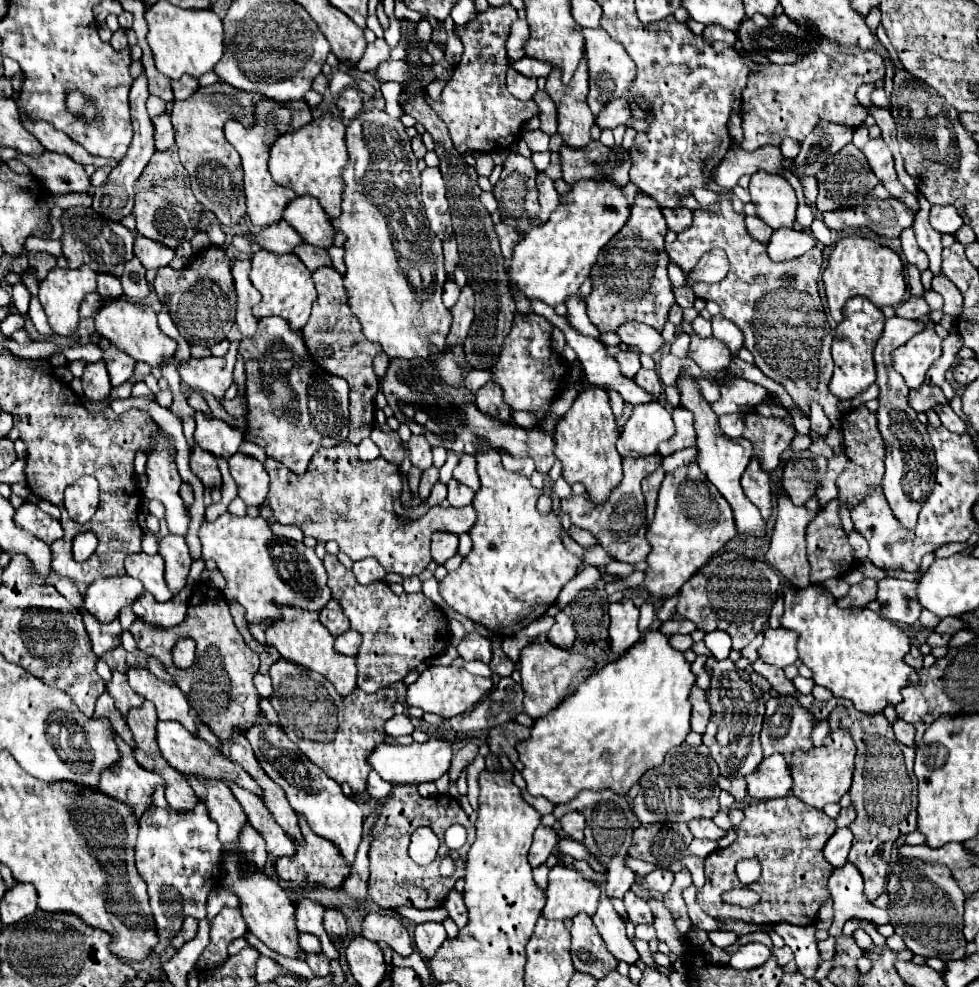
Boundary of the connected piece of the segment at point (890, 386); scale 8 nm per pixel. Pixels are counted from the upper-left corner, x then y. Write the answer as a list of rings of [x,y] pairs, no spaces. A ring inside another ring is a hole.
[[[890,317],[886,319],[886,327],[884,333],[874,349],[874,361],[876,361],[876,373],[878,373],[878,387],[880,387],[880,409],[878,409],[878,427],[880,433],[884,437],[886,443],[886,475],[884,475],[884,495],[886,501],[896,515],[904,515],[904,513],[916,513],[914,519],[908,521],[900,521],[900,525],[904,525],[906,529],[914,529],[916,527],[916,519],[918,513],[922,509],[922,505],[926,503],[926,499],[932,493],[932,485],[934,485],[934,475],[936,475],[936,463],[934,463],[934,447],[930,441],[930,433],[928,429],[916,419],[916,411],[910,407],[908,403],[908,393],[910,389],[904,385],[904,379],[896,373],[896,369],[892,367],[892,349],[904,345],[910,337],[914,337],[916,333],[920,333],[926,327],[924,321],[920,319],[904,319],[904,317]],[[932,455],[932,475],[928,473],[928,457]]]

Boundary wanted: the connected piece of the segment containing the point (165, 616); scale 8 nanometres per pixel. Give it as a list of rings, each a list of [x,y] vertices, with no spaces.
[[[184,587],[180,593],[165,603],[158,603],[152,593],[144,591],[138,599],[132,603],[132,611],[142,617],[144,621],[150,621],[154,625],[178,625],[186,617],[187,606],[189,604],[191,589]]]

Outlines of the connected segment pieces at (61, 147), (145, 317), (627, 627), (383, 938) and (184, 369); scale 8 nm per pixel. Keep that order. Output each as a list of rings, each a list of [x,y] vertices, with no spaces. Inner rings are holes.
[[[22,115],[22,121],[24,121],[24,127],[28,131],[34,133],[34,137],[48,149],[48,151],[56,151],[56,153],[62,153],[62,155],[68,155],[68,157],[74,157],[76,163],[90,163],[94,167],[102,167],[102,165],[110,165],[114,167],[116,161],[114,159],[104,159],[104,157],[96,157],[96,155],[90,155],[82,145],[74,143],[68,135],[64,135],[62,131],[56,131],[50,123],[46,121],[30,121],[26,115]]]
[[[104,299],[102,307],[96,313],[96,331],[102,333],[112,345],[124,349],[136,361],[144,361],[148,365],[160,365],[164,357],[174,355],[176,341],[164,335],[158,327],[158,315],[152,307],[142,303],[130,303],[126,299]]]
[[[622,599],[618,603],[610,603],[610,647],[616,653],[626,653],[634,647],[642,633],[638,629],[638,607],[632,599]]]
[[[370,911],[362,919],[362,935],[370,941],[384,943],[384,945],[392,947],[400,955],[410,955],[414,951],[406,927],[402,925],[400,919],[390,917],[390,915]]]
[[[232,341],[224,357],[190,357],[178,365],[178,375],[192,391],[204,391],[222,399],[224,391],[232,385],[232,371],[236,365],[240,342]]]

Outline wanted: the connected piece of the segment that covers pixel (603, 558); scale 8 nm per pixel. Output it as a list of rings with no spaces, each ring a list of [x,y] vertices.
[[[592,547],[592,549],[584,551],[584,555],[586,555],[586,563],[596,565],[596,567],[600,567],[600,565],[608,565],[608,563],[614,561],[612,555],[610,555],[610,553],[604,553],[602,547]]]

